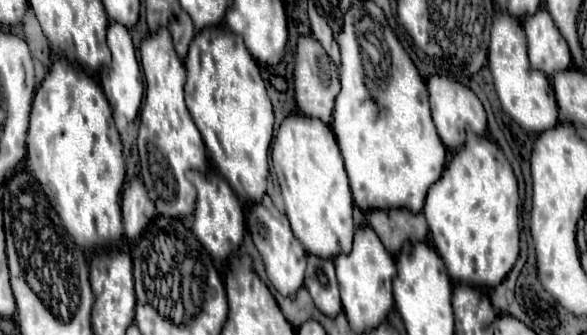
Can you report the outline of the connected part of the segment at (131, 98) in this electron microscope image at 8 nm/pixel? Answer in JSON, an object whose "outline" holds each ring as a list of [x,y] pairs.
{"outline":[[[116,21],[110,23],[108,47],[112,51],[112,63],[110,63],[110,69],[108,69],[108,101],[114,109],[114,113],[120,113],[128,121],[134,121],[138,111],[140,111],[142,99],[144,99],[144,79],[142,79],[142,71],[140,71],[140,65],[138,65],[138,59],[136,59],[136,51],[134,51],[134,45],[132,45],[130,31],[122,23],[116,23]]]}

